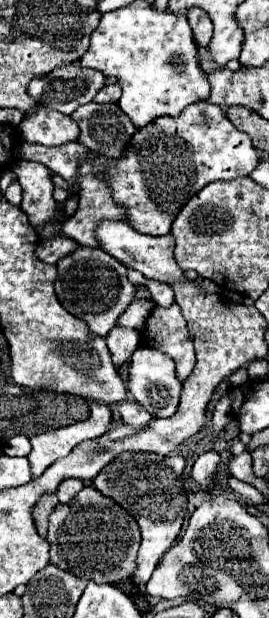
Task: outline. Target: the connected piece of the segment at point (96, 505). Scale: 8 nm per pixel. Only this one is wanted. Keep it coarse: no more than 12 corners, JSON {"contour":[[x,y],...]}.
{"contour":[[86,482],[52,510],[50,562],[112,584],[136,570],[136,520]]}

